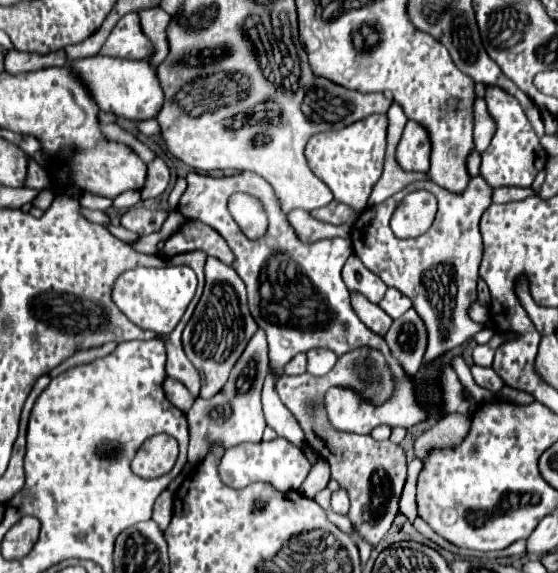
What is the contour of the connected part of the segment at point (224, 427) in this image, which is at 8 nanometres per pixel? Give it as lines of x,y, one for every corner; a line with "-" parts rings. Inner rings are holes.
262,328
254,334
254,338
248,342
244,354
236,362
236,366
230,372
228,382
224,388
212,396
210,400
196,400
192,408
186,412
188,426
190,426
190,446
188,446
188,464
198,466
202,458
206,458
208,448
222,446
224,450
244,444
244,442
260,442
262,432
266,428
262,404
260,404
260,392
268,370
268,344
266,334

